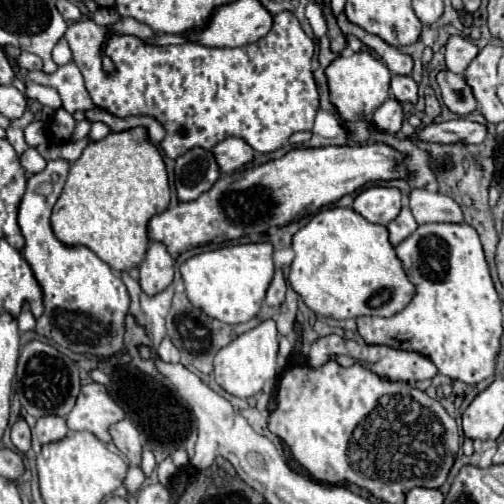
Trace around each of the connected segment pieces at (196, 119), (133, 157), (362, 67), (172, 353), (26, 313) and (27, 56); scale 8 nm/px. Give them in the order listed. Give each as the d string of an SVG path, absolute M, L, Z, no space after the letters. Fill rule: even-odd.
M293 12L273 14L273 28L267 36L253 44L239 48L207 48L201 44L185 42L179 46L147 46L135 36L113 36L107 40L107 56L113 60L115 70L109 74L101 64L101 44L105 40L107 28L97 26L93 20L81 20L67 28L65 38L73 52L73 62L85 78L85 86L97 108L109 110L109 114L119 118L129 116L151 116L163 124L167 136L161 148L167 158L179 158L189 148L211 150L225 138L241 138L257 152L273 152L283 146L283 142L299 132L311 130L319 108L319 96L315 90L315 80L311 72L311 60L315 54L315 42L303 32L299 20ZM185 128L185 134L179 130Z
M133 128L121 134L109 134L99 142L89 142L77 162L71 164L65 188L53 208L51 228L65 246L87 246L115 272L137 268L147 252L149 234L147 222L151 216L165 212L169 206L171 189L165 162L159 150L147 140L145 128Z
M353 52L353 54L341 54L337 56L329 68L325 70L329 90L331 90L331 100L343 120L355 122L363 120L369 114L373 114L387 98L391 92L391 70L385 66L383 60L375 58L369 52Z
M169 336L163 338L161 346L157 348L157 356L159 356L163 362L169 362L169 364L177 364L177 362L179 362L179 350L173 346L173 342L169 340Z
M29 302L23 304L23 310L17 316L17 320L19 320L19 330L21 332L31 332L35 328L35 316L33 316L33 312L29 308Z
M21 52L17 58L15 58L17 66L19 68L25 68L25 70L41 70L43 68L43 62L39 56L31 54L31 52Z

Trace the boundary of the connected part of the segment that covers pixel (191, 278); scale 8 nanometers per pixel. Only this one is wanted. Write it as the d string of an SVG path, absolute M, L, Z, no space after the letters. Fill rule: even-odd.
M233 244L217 250L197 254L181 264L181 276L185 282L185 294L191 304L197 304L207 316L213 316L225 324L241 324L257 316L267 286L273 278L273 246L263 244Z

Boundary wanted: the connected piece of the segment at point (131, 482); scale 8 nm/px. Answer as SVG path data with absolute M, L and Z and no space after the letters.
M129 468L127 472L127 478L125 478L125 488L127 488L127 498L129 496L135 496L141 488L141 484L145 482L145 474L139 470L139 468Z

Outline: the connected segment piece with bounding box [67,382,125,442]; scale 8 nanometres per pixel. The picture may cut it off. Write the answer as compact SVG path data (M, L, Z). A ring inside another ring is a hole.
M87 384L81 388L81 394L77 398L77 404L75 408L69 412L67 416L67 426L77 432L77 430L85 430L85 432L91 432L95 434L101 442L109 442L109 426L115 424L117 420L123 420L125 418L125 410L123 408L117 408L115 400L109 396L107 388L103 384Z

